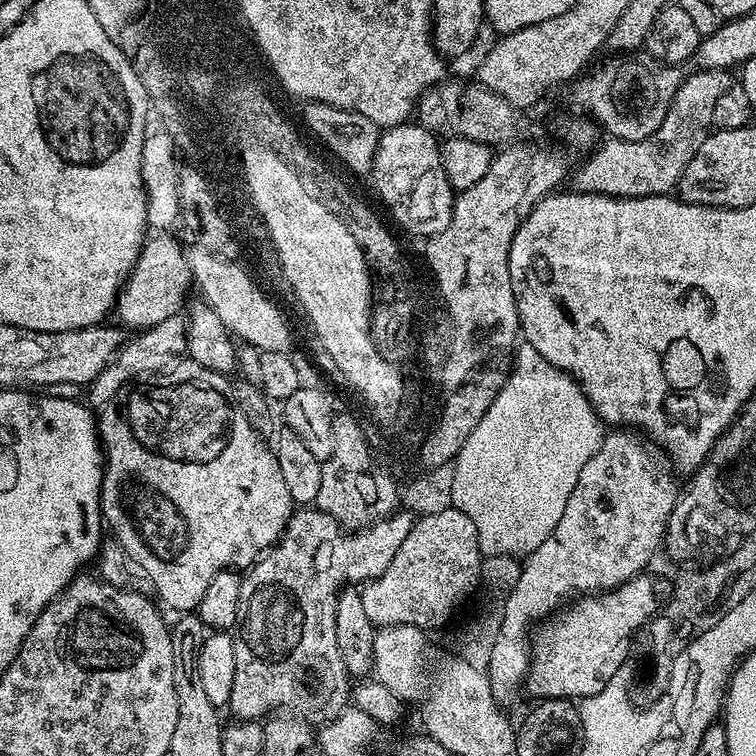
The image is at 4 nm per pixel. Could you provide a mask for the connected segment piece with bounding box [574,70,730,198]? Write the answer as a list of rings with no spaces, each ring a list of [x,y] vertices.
[[[696,70],[693,73],[693,76],[685,75],[681,79],[680,89],[676,91],[660,129],[648,140],[638,142],[605,139],[605,144],[601,143],[591,153],[593,156],[577,174],[575,191],[621,198],[671,193],[679,185],[686,166],[690,166],[690,158],[698,154],[698,146],[706,142],[712,128],[714,102],[718,102],[718,94],[728,89],[730,83],[729,73],[724,70]]]

